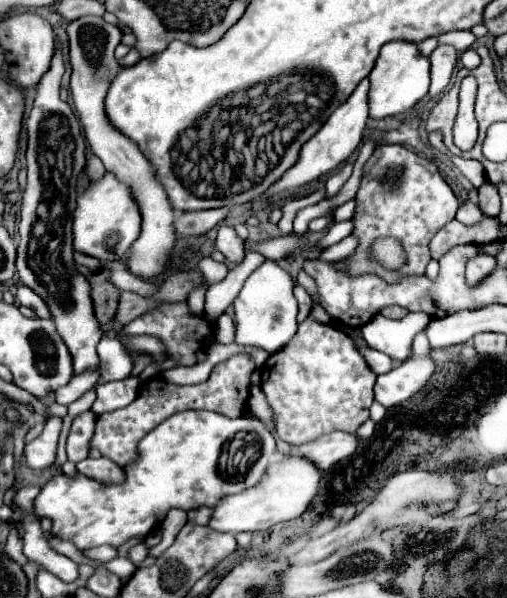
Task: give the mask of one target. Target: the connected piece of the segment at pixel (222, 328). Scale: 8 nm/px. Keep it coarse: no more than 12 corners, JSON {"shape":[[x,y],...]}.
{"shape":[[222,314],[216,322],[216,340],[234,340],[234,320]]}

